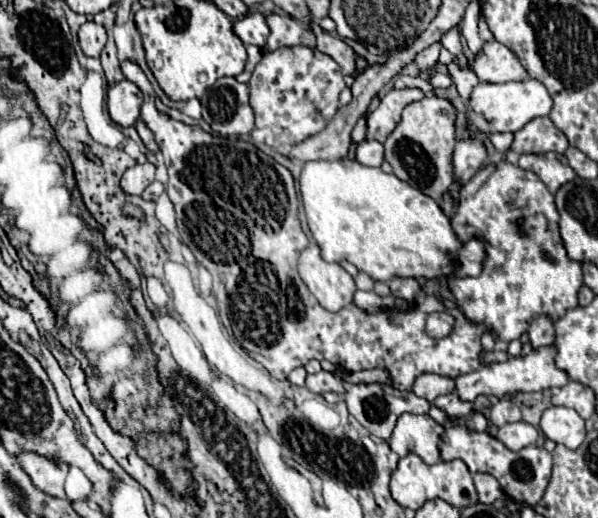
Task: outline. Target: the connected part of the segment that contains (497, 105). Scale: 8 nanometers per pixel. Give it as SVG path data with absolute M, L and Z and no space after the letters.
M532 78L524 82L508 82L508 84L490 84L480 82L468 100L468 122L466 128L470 132L518 132L524 124L528 124L532 118L548 116L552 108L552 98L542 82L536 82Z

